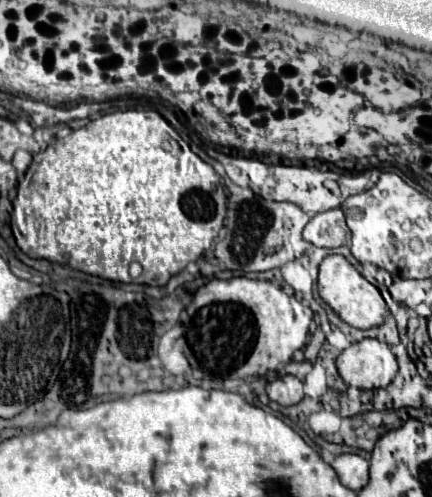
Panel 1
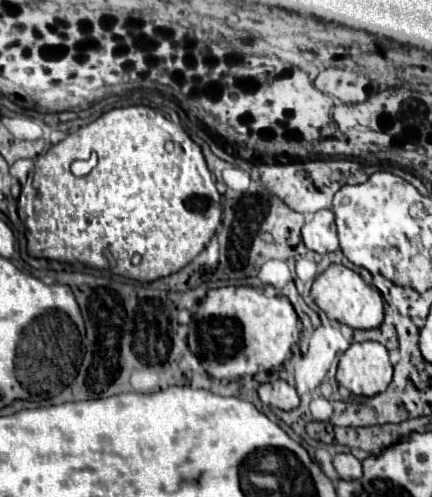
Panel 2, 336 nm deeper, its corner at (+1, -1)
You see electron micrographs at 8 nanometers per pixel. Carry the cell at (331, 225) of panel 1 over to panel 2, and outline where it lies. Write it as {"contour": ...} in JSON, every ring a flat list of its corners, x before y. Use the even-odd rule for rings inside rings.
{"contour":[[319,210,315,212,313,220,301,228,301,238,305,246,319,254,329,254,339,248,337,240,337,226,333,210]]}

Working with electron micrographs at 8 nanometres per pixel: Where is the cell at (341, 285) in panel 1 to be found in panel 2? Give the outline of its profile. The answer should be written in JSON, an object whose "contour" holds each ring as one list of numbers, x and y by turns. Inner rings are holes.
{"contour":[[331,264,325,272,321,272,311,286,311,296,313,296,315,304,331,320,347,324,349,328,369,330,369,328,377,328,383,322,383,296,381,296,381,292,375,286,365,284,357,272,349,270,343,264]]}

